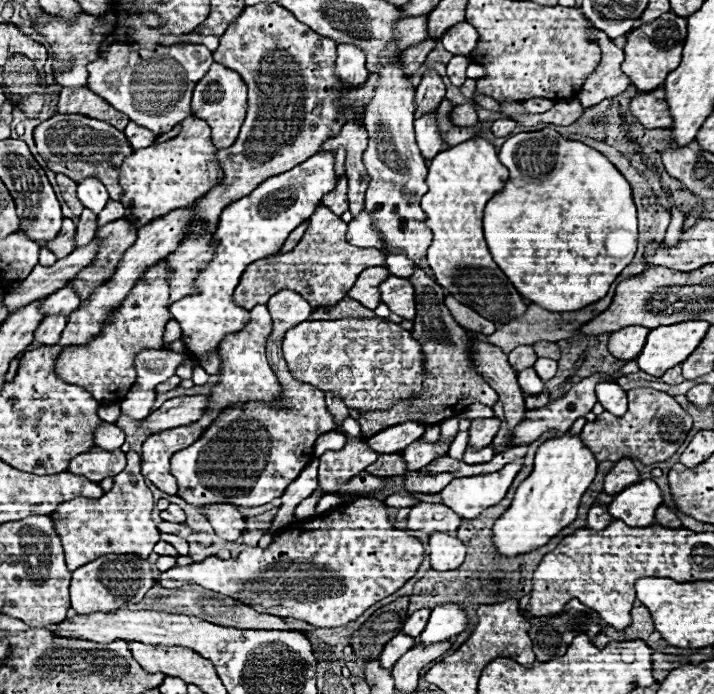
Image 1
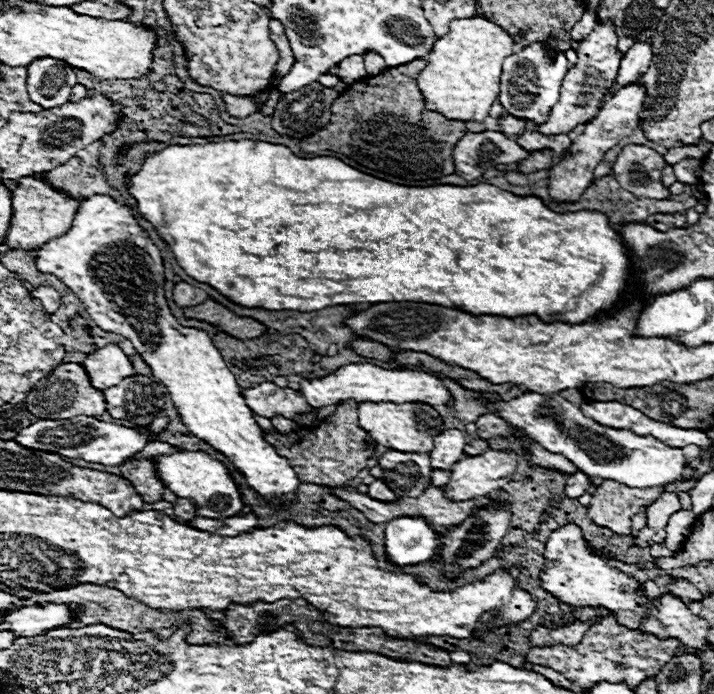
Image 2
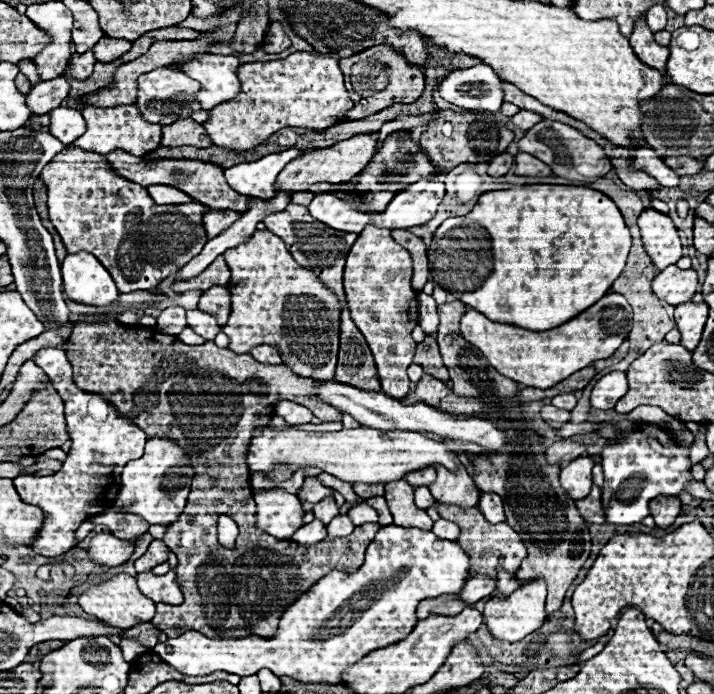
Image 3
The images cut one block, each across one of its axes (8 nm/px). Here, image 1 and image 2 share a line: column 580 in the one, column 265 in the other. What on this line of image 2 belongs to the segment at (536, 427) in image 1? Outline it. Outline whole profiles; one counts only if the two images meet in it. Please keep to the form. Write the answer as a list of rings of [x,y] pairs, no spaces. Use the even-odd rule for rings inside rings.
[[[262,382],[250,388],[242,388],[240,394],[248,408],[264,418],[274,418],[276,414],[294,418],[298,412],[312,412],[312,406],[304,406],[304,400],[290,388],[278,388],[272,382]]]

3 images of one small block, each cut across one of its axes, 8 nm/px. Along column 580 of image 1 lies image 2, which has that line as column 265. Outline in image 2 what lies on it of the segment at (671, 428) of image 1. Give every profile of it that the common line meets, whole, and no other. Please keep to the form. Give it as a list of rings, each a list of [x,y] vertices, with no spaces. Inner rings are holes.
[[[352,400],[342,402],[334,410],[334,414],[330,414],[326,422],[316,428],[298,428],[288,434],[264,432],[264,438],[270,446],[276,448],[276,454],[288,458],[288,464],[296,470],[300,482],[326,486],[348,484],[362,468],[366,468],[366,462],[374,456],[376,450],[376,444],[372,444],[370,448],[366,446],[366,432],[358,426],[358,404]]]

